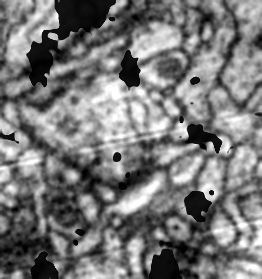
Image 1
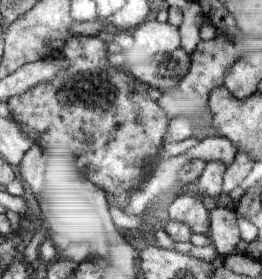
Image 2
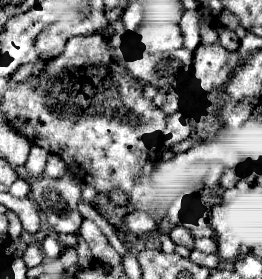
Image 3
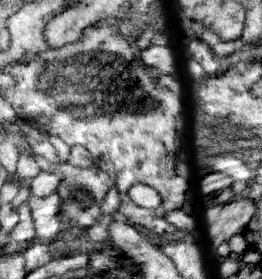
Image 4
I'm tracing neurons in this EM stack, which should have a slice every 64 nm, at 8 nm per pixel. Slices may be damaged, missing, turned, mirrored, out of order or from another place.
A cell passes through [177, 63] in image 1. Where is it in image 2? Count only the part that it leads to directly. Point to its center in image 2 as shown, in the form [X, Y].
[164, 72]

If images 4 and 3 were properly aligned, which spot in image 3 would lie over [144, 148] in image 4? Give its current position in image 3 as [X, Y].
[124, 155]

